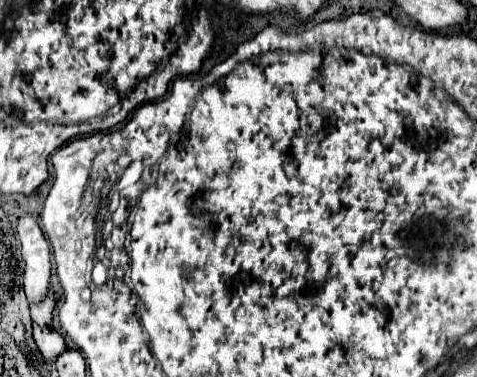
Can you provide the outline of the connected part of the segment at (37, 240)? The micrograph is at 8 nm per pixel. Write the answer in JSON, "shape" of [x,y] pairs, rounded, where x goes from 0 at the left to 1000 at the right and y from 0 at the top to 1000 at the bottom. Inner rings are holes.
{"shape":[[[46,576],[36,599],[36,626],[48,653],[52,732],[48,764],[61,806],[94,796],[107,732],[107,653],[69,576]]]}

